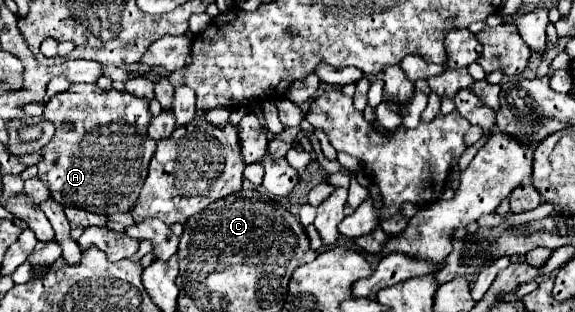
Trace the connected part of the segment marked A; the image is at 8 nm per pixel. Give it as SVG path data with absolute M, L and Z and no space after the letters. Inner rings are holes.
M76 85L70 91L58 93L44 107L44 117L54 123L56 135L42 149L44 159L38 163L38 177L48 187L52 199L62 207L80 207L100 215L130 213L138 201L140 189L148 175L148 163L156 151L156 141L148 139L148 123L152 113L146 99L138 99L116 89L104 91L98 85Z

